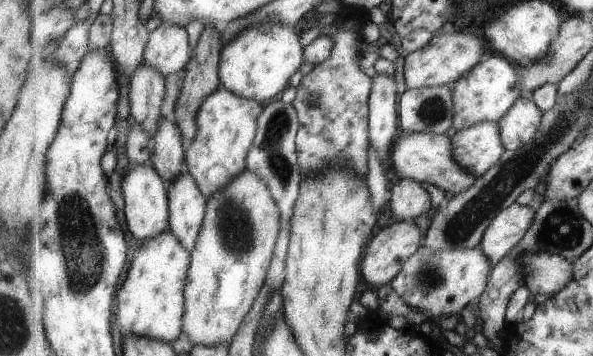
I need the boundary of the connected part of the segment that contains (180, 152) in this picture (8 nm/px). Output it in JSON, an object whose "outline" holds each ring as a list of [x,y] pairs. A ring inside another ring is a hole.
{"outline":[[[161,118],[156,136],[151,164],[171,184],[179,175],[190,171],[186,161],[187,144],[177,121],[171,118]]]}

